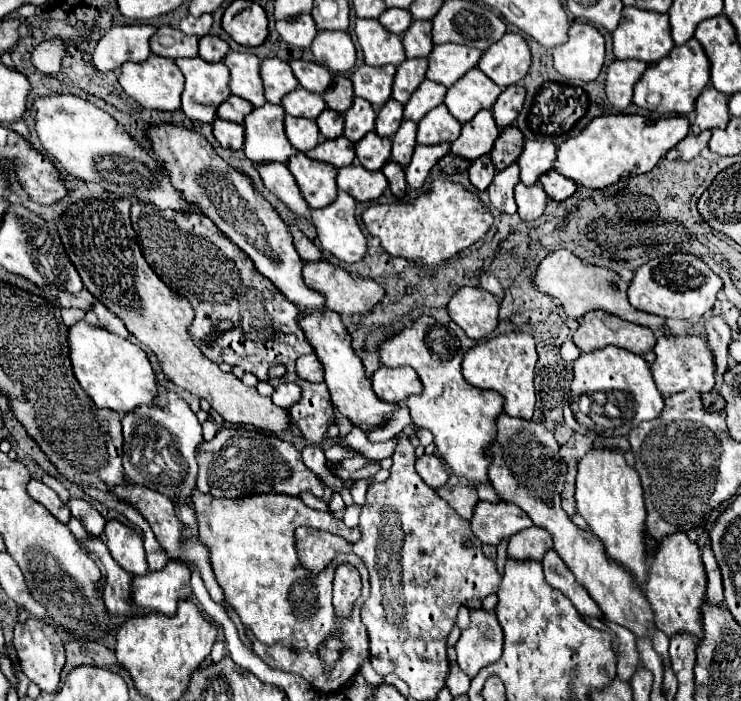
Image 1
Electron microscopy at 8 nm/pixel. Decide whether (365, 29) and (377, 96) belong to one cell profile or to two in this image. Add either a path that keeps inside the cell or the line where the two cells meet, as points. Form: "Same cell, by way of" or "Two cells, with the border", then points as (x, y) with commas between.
Two cells, with the border (365, 64), (376, 67), (386, 66), (387, 64), (394, 64), (396, 67)

